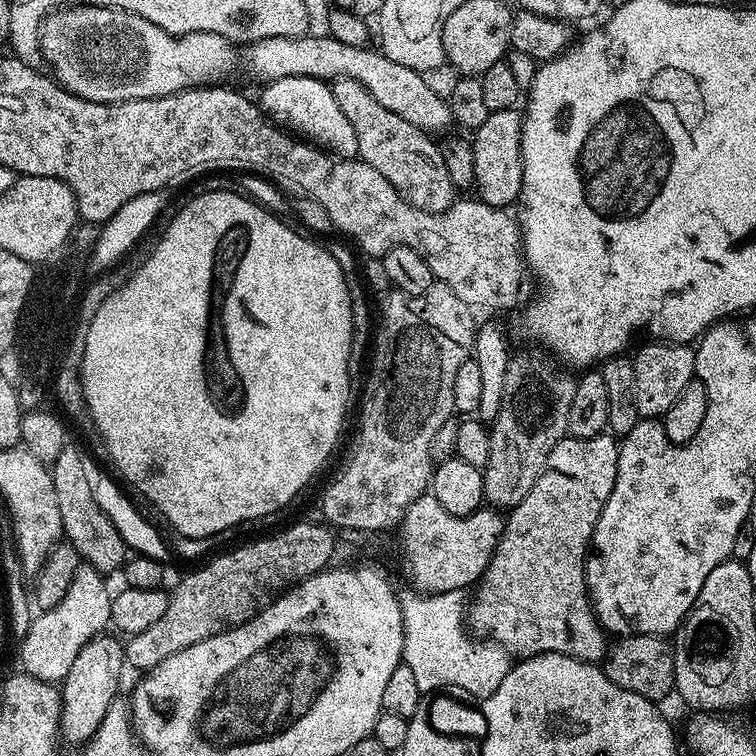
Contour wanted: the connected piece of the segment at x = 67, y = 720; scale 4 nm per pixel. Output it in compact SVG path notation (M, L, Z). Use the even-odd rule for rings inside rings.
M101 634L94 637L74 658L70 674L62 682L60 693L60 734L65 745L83 746L91 740L93 734L102 726L108 707L117 699L116 691L120 688L120 675L126 672L124 644L116 641L115 635Z

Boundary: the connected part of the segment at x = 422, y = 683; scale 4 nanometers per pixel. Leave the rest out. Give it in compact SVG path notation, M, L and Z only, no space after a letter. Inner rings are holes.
M463 591L458 592L412 592L399 593L400 609L402 610L402 634L404 635L404 655L402 663L414 674L418 681L421 694L428 694L435 688L447 690L450 686L458 686L466 690L469 698L483 702L502 683L502 678L511 670L514 660L507 650L500 644L487 638L477 638L466 627L466 596Z

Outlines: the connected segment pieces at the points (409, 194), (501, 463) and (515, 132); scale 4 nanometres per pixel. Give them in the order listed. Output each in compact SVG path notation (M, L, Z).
M341 78L331 81L330 87L334 102L338 102L338 110L342 110L350 126L354 126L354 138L358 138L359 159L374 166L374 170L378 170L378 174L382 174L382 178L386 178L386 182L390 182L390 186L394 186L394 190L398 190L400 197L410 202L410 206L427 212L445 212L452 201L457 199L458 189L452 184L449 171L446 170L441 145L432 141L435 139L418 126L410 126L406 118L398 118L398 114L386 110L386 106L380 105L378 98L374 98L374 94L370 94L370 90L362 86L362 82Z
M520 352L517 356L515 353L508 361L502 404L498 406L496 417L490 421L490 458L488 465L482 469L485 501L496 510L516 508L518 502L522 502L522 498L530 494L534 482L538 482L538 474L542 474L546 466L546 458L550 458L550 450L554 450L556 443L564 439L568 430L566 418L570 415L570 402L574 399L577 377L561 367L551 355L543 355Z
M516 108L489 112L486 122L470 137L474 160L474 192L491 208L511 209L520 199L522 190L522 116Z

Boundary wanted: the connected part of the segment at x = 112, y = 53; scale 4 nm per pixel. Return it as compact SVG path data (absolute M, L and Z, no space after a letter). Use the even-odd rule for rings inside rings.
M80 4L77 8L64 8L53 10L44 18L44 23L40 26L40 51L39 55L44 56L44 60L49 64L51 75L56 82L61 84L66 91L72 93L73 96L89 100L90 102L98 102L99 104L120 104L123 100L141 100L142 98L154 98L155 96L169 96L175 92L185 92L187 88L198 88L201 86L212 86L223 76L228 76L232 72L232 67L236 64L237 45L233 41L226 39L222 34L214 34L213 32L188 32L184 36L175 36L166 30L162 30L158 26L154 26L154 22L150 22L146 18L142 18L138 14L128 12L125 8L109 6L103 8L100 4Z

